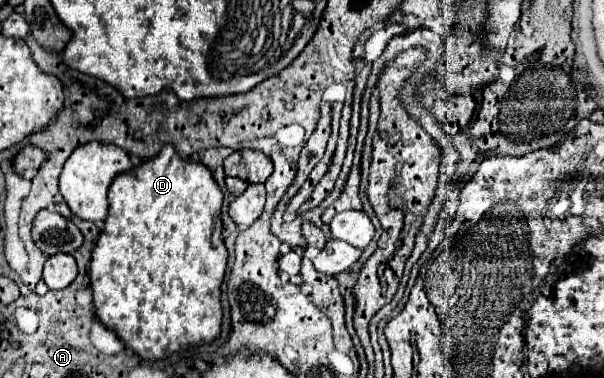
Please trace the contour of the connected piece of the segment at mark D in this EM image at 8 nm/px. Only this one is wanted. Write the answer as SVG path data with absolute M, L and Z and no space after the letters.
M166 145L158 157L152 161L144 161L140 167L130 169L128 173L118 175L118 179L110 185L108 191L108 217L106 217L106 227L98 237L98 243L94 247L94 259L90 261L88 277L90 277L90 289L92 289L92 303L94 303L94 313L100 319L100 323L114 331L122 341L126 349L132 349L138 357L146 361L162 361L180 349L190 349L196 345L208 345L214 339L220 337L222 329L222 303L220 303L220 287L224 281L224 271L226 271L226 261L228 261L228 251L222 239L222 219L220 219L220 207L222 207L222 191L212 179L212 173L202 165L194 163L190 159L182 159L174 153L172 145Z

